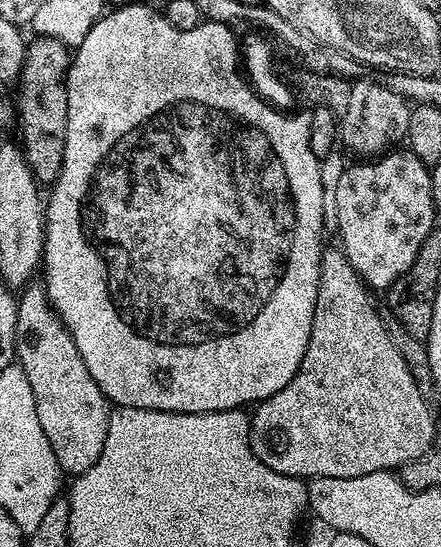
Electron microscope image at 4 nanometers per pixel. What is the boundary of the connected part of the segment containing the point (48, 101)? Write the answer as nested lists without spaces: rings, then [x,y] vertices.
[[[34,37],[25,48],[25,59],[21,69],[21,77],[17,90],[16,109],[19,111],[19,122],[21,118],[20,145],[25,152],[25,159],[31,168],[33,177],[41,184],[52,184],[56,182],[59,172],[63,168],[63,148],[67,140],[67,88],[65,87],[65,75],[69,73],[71,61],[70,47],[63,45],[54,38]]]

